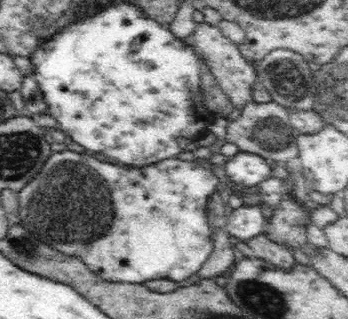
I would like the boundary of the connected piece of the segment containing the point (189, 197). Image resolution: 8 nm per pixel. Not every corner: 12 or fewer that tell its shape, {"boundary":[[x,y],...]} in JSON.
{"boundary":[[53,152],[19,225],[111,282],[211,255],[210,169]]}

